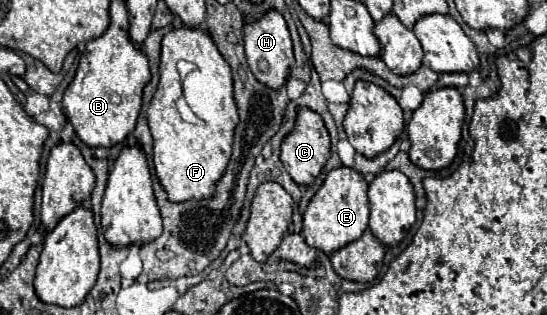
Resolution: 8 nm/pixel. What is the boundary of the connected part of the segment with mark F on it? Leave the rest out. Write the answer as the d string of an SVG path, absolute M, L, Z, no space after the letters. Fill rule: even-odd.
M180 27L170 31L162 39L162 57L159 64L159 83L148 105L148 127L154 139L152 161L160 185L166 189L172 203L190 199L210 199L216 183L226 171L232 155L234 127L238 125L238 111L232 93L232 71L226 59L218 53L212 37L192 27ZM180 59L192 61L196 71L184 81L188 83L190 109L204 121L202 125L184 123L176 109L176 99L184 97L184 89L178 87L176 63Z

